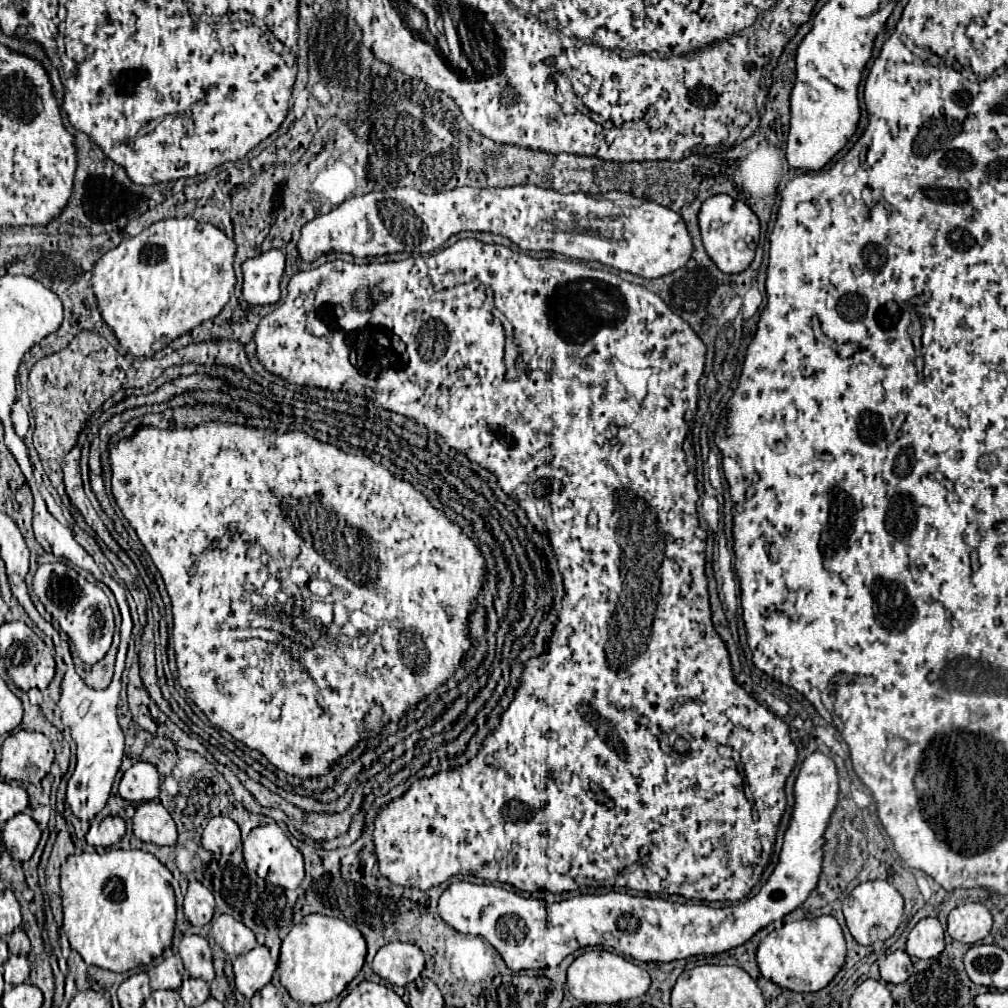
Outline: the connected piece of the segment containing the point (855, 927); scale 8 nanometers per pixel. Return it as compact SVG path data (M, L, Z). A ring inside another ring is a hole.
M867 881L857 885L843 901L843 915L853 939L861 945L873 945L875 941L889 939L901 919L903 919L903 897L901 893L889 885L887 881Z

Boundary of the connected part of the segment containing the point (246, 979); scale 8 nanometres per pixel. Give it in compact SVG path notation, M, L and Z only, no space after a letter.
M257 945L249 953L239 955L233 961L235 987L247 999L251 999L257 991L261 991L273 976L277 965L269 955L267 947Z

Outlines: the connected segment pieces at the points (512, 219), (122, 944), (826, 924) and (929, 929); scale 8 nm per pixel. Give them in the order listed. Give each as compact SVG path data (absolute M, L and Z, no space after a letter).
M535 185L505 189L457 187L435 195L403 187L351 197L333 211L309 221L301 229L297 249L305 263L313 263L327 253L349 253L353 257L387 253L427 255L461 231L501 235L523 251L555 251L571 259L599 261L645 279L657 279L681 269L693 253L685 221L667 207L653 201L627 205L627 193L621 191L591 197L585 193L563 195Z
M111 849L101 855L85 851L69 855L61 865L61 897L65 915L63 929L71 947L87 965L127 973L129 969L151 963L167 947L171 947L175 929L175 893L171 887L171 871L153 853L141 849Z
M831 915L785 923L781 929L769 933L757 949L761 975L791 991L819 991L827 987L829 981L841 971L845 957L845 937L841 925Z
M933 917L921 919L907 935L905 951L909 953L911 959L933 959L943 949L945 949L943 927L939 919L933 919Z

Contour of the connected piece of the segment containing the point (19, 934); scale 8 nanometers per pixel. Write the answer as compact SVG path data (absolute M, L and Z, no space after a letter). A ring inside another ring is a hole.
M15 929L13 931L13 935L9 937L9 951L11 953L17 953L17 955L25 955L25 953L29 953L29 939L27 939L27 935L25 935L25 931L23 929Z

